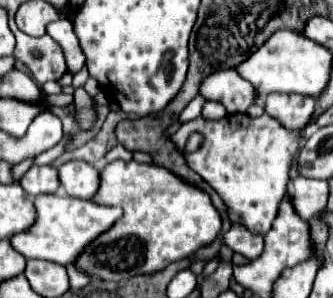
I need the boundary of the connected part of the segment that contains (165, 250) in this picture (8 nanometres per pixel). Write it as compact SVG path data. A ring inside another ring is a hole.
M136 161L108 163L100 171L100 187L92 203L122 207L116 223L98 235L74 261L78 271L100 281L124 281L134 275L160 271L174 261L194 255L202 245L212 243L222 225L206 193L184 185L180 177L172 177L172 173L156 165Z

